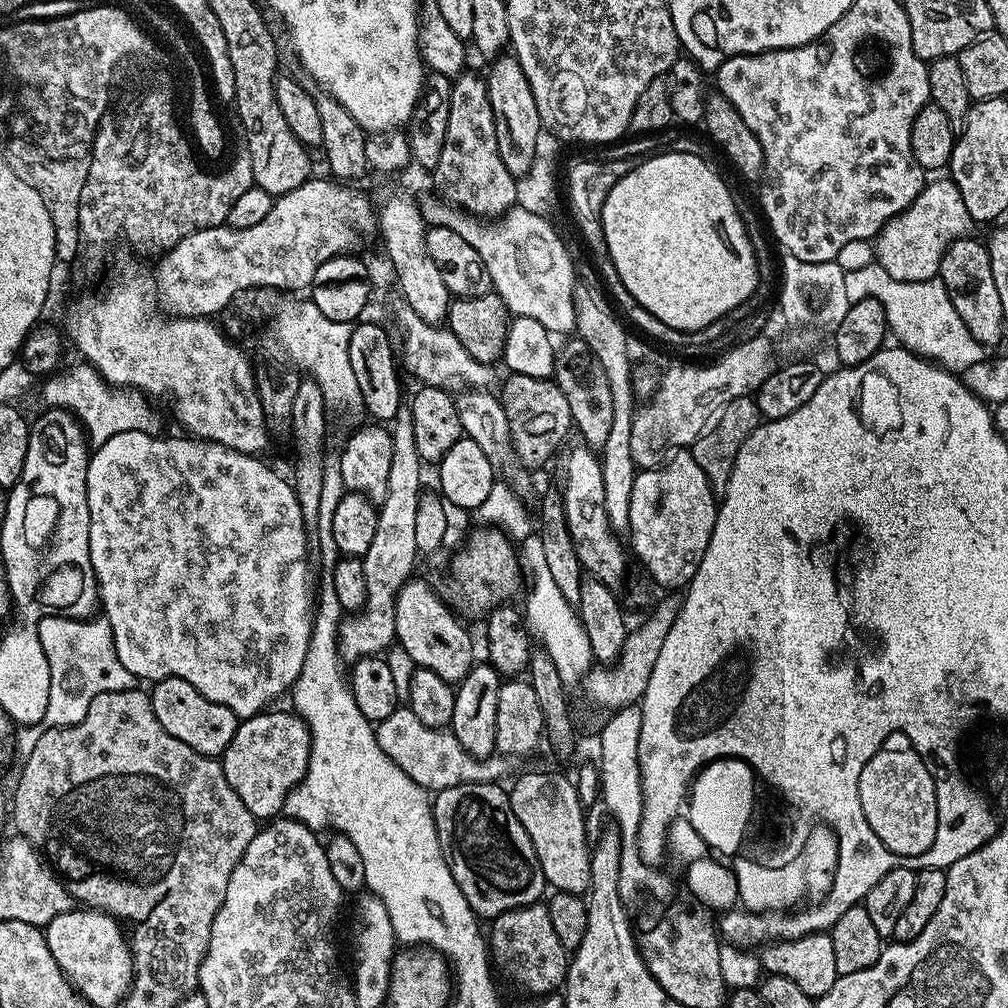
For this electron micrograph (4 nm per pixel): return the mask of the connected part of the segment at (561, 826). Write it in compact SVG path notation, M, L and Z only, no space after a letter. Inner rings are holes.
M524 772L513 782L508 797L518 822L522 822L530 842L534 842L545 885L575 896L587 893L592 886L592 848L586 836L586 806L580 801L575 783L560 772Z

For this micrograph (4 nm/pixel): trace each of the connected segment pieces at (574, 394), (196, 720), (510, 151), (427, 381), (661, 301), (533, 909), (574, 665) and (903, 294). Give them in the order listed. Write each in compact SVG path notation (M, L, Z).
M568 338L556 350L556 385L566 394L566 403L570 406L572 423L575 431L585 445L593 450L601 450L606 446L606 438L610 435L610 425L614 419L614 398L610 394L610 382L606 379L606 370L602 370L602 362L579 338Z
M177 676L155 681L150 695L154 714L158 714L158 722L162 722L162 730L166 730L166 734L174 734L178 742L186 742L186 746L198 750L198 754L223 757L226 746L230 746L230 738L234 738L236 733L238 717L234 710L218 706L218 702L210 702L210 698L198 694L190 682Z
M501 54L491 61L492 69L486 72L490 106L494 110L494 134L498 134L498 155L506 162L506 170L517 178L526 175L534 161L537 135L542 127L538 114L538 102L534 102L534 90L522 74L522 66L515 55Z
M396 298L392 304L392 312L396 315L396 324L404 335L404 352L402 348L402 364L408 367L412 376L420 379L421 385L429 388L443 388L445 390L478 388L491 389L496 376L493 365L478 362L478 358L472 358L466 354L466 346L454 338L454 334L446 326L426 322L410 310L410 306L402 298Z
M665 150L661 156L652 156L649 160L644 160L641 164L637 163L632 167L617 182L614 190L610 190L610 194L602 206L602 230L606 238L608 253L614 262L614 270L618 270L618 278L622 282L622 286L626 286L628 293L642 306L646 306L646 310L650 310L650 314L654 314L654 318L666 322L666 326L674 326L674 330L683 332L697 332L718 322L719 319L730 314L735 307L746 302L754 294L756 284L759 282L754 250L751 248L750 238L747 236L747 230L739 214L738 200L732 197L732 192L724 185L723 178L707 164L708 162L703 156Z
M537 902L527 904L514 910L506 910L506 914L498 914L491 917L492 940L490 936L490 956L496 960L528 991L528 994L547 994L557 991L568 977L569 949L558 942L558 933L554 931L554 925L550 922L550 910L547 903Z
M536 566L532 572L532 589L528 592L528 605L523 605L522 611L528 626L528 631L538 641L539 647L546 654L550 654L558 678L566 686L576 684L591 668L594 668L590 638L586 638L586 630L582 626L577 609L562 598L562 590L554 583L550 570L543 566Z
M870 262L868 266L852 270L850 268L848 271L845 271L844 283L850 303L862 301L864 298L874 298L882 302L883 309L886 312L889 331L894 338L896 336L899 339L897 341L903 347L912 350L916 355L922 356L924 359L931 359L941 367L957 374L962 374L970 366L974 366L974 363L987 359L988 352L985 345L977 342L977 339L966 329L965 323L962 322L962 318L959 317L953 303L950 302L949 292L938 278L906 283L894 280L885 269Z

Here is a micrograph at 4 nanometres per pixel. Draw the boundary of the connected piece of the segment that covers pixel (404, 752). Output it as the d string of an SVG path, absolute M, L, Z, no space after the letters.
M407 706L396 709L390 718L379 721L375 725L378 746L414 781L419 788L435 794L446 790L450 786L463 784L490 784L503 781L508 772L509 757L493 754L481 758L462 750L462 742L458 742L456 735L448 728L431 728L422 726Z

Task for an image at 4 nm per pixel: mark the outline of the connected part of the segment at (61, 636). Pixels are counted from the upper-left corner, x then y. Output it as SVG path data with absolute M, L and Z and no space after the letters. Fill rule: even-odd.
M44 616L37 624L37 632L50 667L50 697L39 724L41 731L76 725L98 695L135 687L136 679L119 661L110 622L103 616Z

